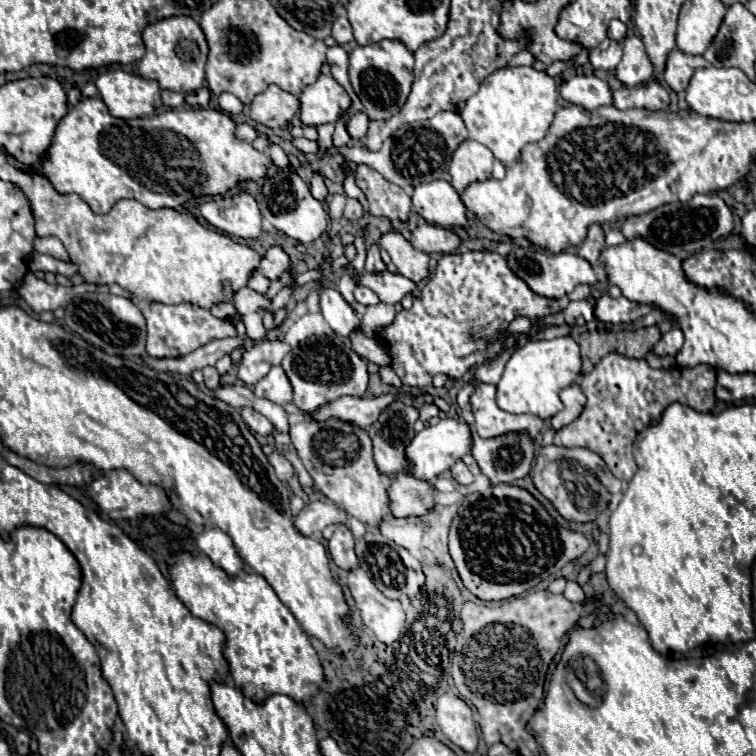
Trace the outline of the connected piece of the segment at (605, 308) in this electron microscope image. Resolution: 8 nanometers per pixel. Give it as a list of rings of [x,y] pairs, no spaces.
[[[603,294],[601,298],[595,300],[595,318],[603,320],[603,322],[611,322],[611,324],[633,322],[639,316],[649,314],[649,310],[651,310],[649,306],[629,302],[625,296],[611,298],[609,294]]]

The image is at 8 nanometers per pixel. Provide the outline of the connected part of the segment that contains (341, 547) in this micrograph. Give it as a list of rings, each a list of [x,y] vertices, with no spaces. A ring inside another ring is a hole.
[[[339,526],[335,530],[335,534],[331,536],[327,550],[331,554],[331,560],[341,568],[341,570],[353,570],[357,568],[359,560],[355,554],[355,540],[351,536],[351,532],[345,526]]]

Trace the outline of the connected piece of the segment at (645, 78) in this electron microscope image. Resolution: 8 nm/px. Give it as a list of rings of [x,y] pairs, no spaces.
[[[627,36],[623,40],[623,58],[615,68],[615,76],[625,86],[639,86],[653,80],[655,66],[645,52],[645,44],[639,36]]]

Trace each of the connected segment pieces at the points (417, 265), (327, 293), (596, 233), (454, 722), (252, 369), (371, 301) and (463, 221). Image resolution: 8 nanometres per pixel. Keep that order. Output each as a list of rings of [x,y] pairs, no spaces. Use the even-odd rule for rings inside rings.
[[[387,232],[379,240],[381,248],[385,248],[397,266],[399,274],[413,280],[423,282],[429,276],[429,254],[417,252],[399,232]]]
[[[323,288],[319,298],[321,298],[319,300],[321,314],[337,334],[341,334],[343,338],[349,338],[353,332],[361,330],[359,316],[335,288]]]
[[[593,226],[593,228],[589,228],[589,234],[587,234],[585,242],[581,244],[579,254],[595,268],[595,266],[601,264],[601,262],[599,262],[599,256],[601,256],[601,252],[603,252],[605,248],[607,248],[607,244],[605,244],[603,228],[601,228],[601,226]]]
[[[443,694],[437,702],[437,724],[443,734],[467,754],[473,754],[479,744],[471,708],[455,694]]]
[[[259,340],[255,342],[253,348],[249,348],[239,364],[239,378],[247,384],[253,386],[255,382],[259,382],[269,370],[271,366],[279,366],[283,356],[289,352],[291,348],[285,342],[271,342],[271,340]]]
[[[357,286],[355,288],[355,300],[361,302],[363,306],[375,306],[379,302],[377,294],[371,288],[365,288],[365,286]]]
[[[447,180],[433,184],[419,184],[413,190],[413,208],[427,222],[443,228],[467,228],[469,210],[465,208],[459,192]]]

